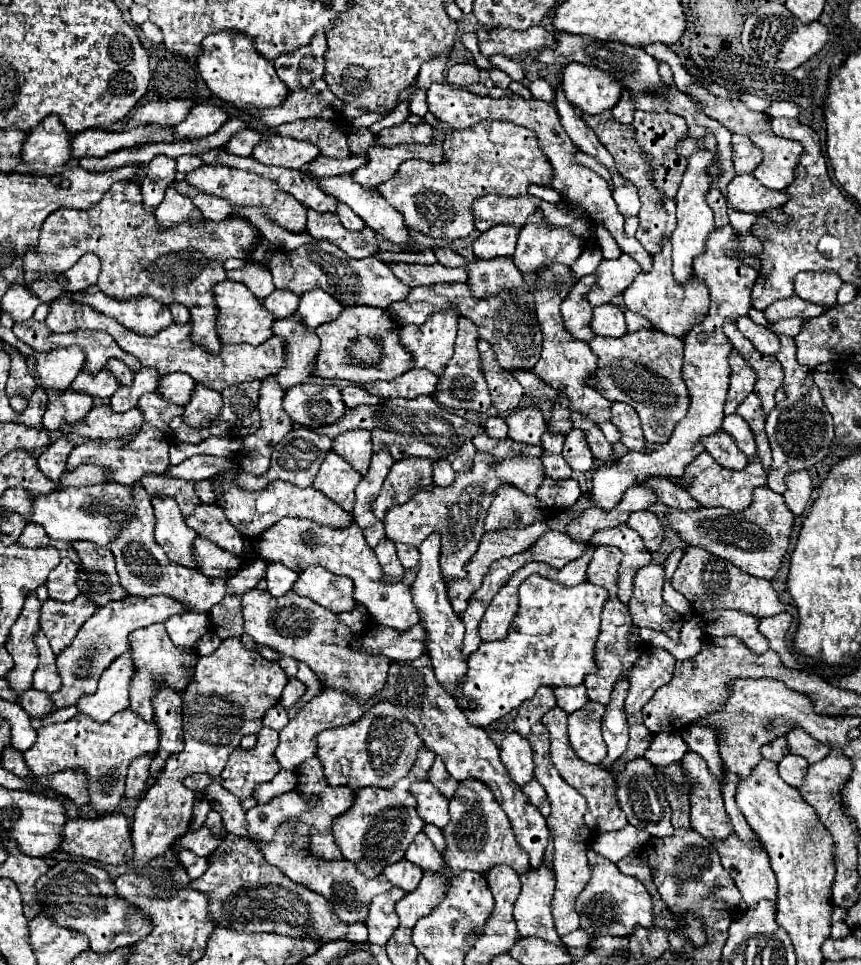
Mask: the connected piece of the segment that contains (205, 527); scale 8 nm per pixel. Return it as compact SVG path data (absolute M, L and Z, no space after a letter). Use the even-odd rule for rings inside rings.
M217 504L211 506L197 506L195 514L185 518L187 526L195 528L195 532L201 538L207 538L211 542L217 542L217 546L221 546L223 550L235 552L235 554L243 554L245 550L245 536L239 534L239 530L235 530L227 516L223 514L223 510Z

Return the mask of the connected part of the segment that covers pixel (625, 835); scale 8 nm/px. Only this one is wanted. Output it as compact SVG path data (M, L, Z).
M625 826L617 832L601 834L593 842L593 850L609 858L611 862L619 862L623 856L627 856L631 850L645 846L651 840L651 836L645 830Z

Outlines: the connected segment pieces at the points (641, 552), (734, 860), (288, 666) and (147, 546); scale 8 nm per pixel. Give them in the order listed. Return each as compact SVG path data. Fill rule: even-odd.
M619 524L615 528L599 530L591 536L591 546L615 546L623 552L623 562L617 572L617 596L623 604L629 604L633 594L633 576L639 568L651 562L651 554L643 546L639 534L635 534L629 526Z
M731 834L727 840L717 840L715 838L711 842L721 856L721 864L725 866L725 870L731 874L737 888L741 890L743 902L747 902L747 906L753 906L759 900L775 902L775 898L777 898L777 878L775 878L775 872L771 868L767 852L759 844L757 846L747 846L735 834Z
M279 654L279 660L277 660L277 662L281 664L281 668L285 670L285 674L287 674L289 678L293 678L293 676L297 674L297 666L299 666L299 662L297 662L297 660L293 660L293 658L289 658L289 656Z
M135 484L135 498L139 498L139 506L135 512L135 518L131 526L123 528L119 538L111 542L111 552L117 558L117 574L121 586L133 594L133 596L157 596L157 594L167 594L181 602L189 612L201 612L207 614L209 608L217 602L223 600L225 594L225 582L219 578L207 578L199 570L179 566L171 562L165 554L165 550L155 542L155 514L153 514L153 504L151 496Z

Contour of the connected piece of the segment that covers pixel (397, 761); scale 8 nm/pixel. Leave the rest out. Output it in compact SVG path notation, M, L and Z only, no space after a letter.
M391 702L375 704L361 722L351 726L323 730L317 734L317 758L323 766L325 778L331 786L347 786L357 792L363 786L391 788L405 778L415 764L417 752L423 748L423 740L415 734L415 728L397 712Z

